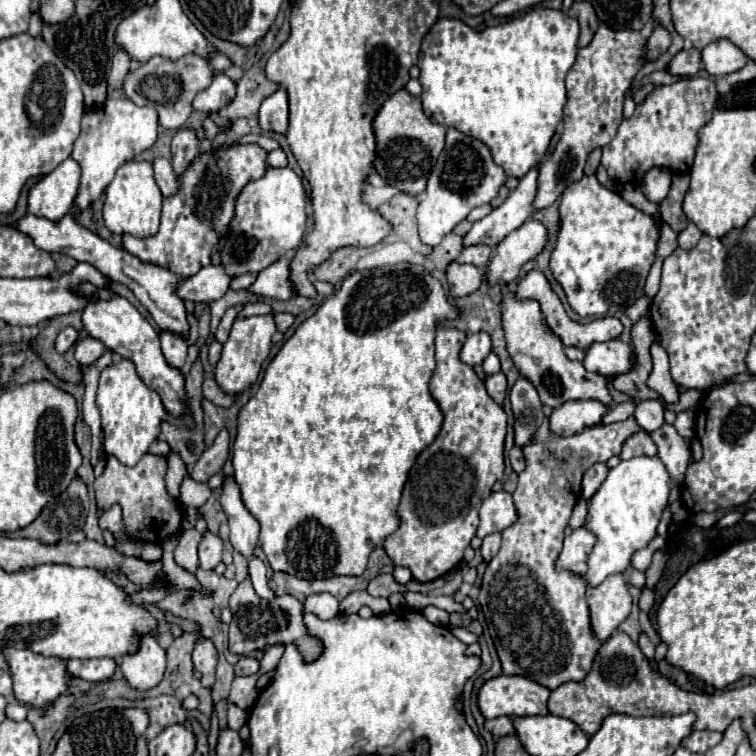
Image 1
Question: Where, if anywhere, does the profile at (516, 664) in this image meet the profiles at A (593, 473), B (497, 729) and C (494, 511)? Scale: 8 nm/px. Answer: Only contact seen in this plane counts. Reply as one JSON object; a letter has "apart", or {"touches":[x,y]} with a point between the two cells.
{"A":{"touches":[584,473]},"B":"apart","C":{"touches":[516,513]}}

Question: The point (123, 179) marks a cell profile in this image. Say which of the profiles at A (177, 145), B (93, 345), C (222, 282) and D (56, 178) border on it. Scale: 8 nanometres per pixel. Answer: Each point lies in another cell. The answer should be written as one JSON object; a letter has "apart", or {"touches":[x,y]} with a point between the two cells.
{"A":"apart","B":"apart","C":"apart","D":"apart"}

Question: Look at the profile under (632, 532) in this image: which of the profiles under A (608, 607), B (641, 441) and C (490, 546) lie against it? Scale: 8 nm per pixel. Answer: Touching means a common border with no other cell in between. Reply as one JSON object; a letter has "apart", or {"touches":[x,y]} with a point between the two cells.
{"A":{"touches":[605,578]},"B":{"touches":[639,455]},"C":"apart"}

